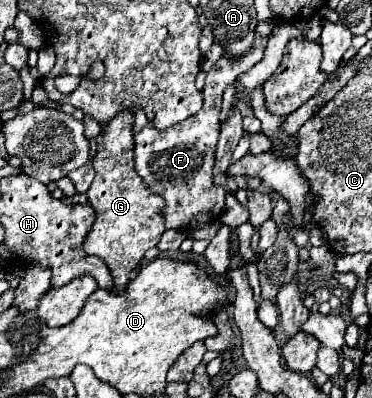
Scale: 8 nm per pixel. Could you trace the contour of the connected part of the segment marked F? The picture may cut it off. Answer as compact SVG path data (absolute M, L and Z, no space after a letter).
M257 36L255 46L241 58L219 58L207 72L203 88L203 108L199 114L171 126L169 130L155 130L147 124L139 134L135 134L135 170L145 180L149 190L165 198L165 228L167 230L191 230L201 222L211 222L219 218L225 208L225 190L213 184L213 164L215 146L219 138L219 112L223 90L229 84L227 76L239 76L263 60L269 36Z

